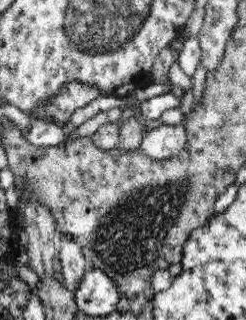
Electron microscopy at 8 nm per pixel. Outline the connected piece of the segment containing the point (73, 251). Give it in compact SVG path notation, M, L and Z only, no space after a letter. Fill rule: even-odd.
M60 233L57 238L57 258L60 259L62 269L61 282L67 292L73 294L79 285L84 269L88 267L87 258L82 254L81 247L70 239L70 236Z

